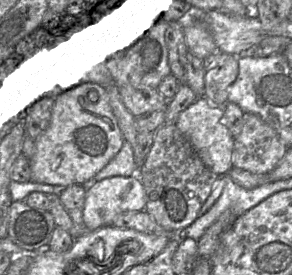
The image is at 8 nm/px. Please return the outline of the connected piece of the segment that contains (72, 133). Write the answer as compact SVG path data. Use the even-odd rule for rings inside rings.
M94 80L82 81L52 96L51 102L50 123L34 141L35 154L29 160L31 181L63 188L83 185L107 165L124 141L107 89Z

